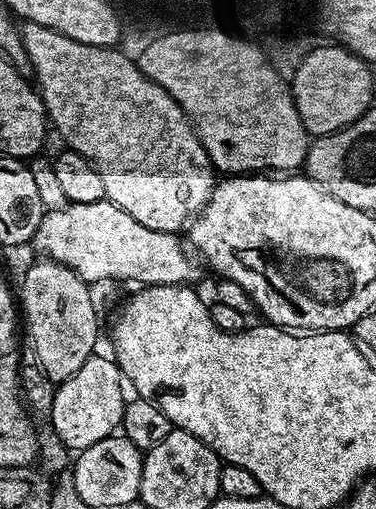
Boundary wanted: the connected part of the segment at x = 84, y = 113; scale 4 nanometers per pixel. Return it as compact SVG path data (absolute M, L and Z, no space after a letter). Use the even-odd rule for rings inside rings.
M24 21L21 26L21 33L23 43L25 44L25 52L31 61L33 78L37 83L37 89L43 99L43 108L47 112L50 125L57 132L61 132L61 136L66 140L70 149L88 158L97 168L97 172L101 176L101 181L105 184L105 192L107 193L106 201L117 204L117 208L129 212L129 216L133 216L133 220L145 224L145 228L153 228L157 232L169 232L170 234L182 231L182 226L184 225L184 229L194 219L195 215L202 210L204 204L209 200L209 196L213 192L217 181L217 174L212 167L211 158L199 142L199 136L195 133L195 127L187 121L187 115L184 114L183 109L171 99L169 92L165 92L165 88L158 86L152 78L144 76L138 65L132 59L130 62L119 51L119 48L81 44L61 32L50 30L36 22Z

